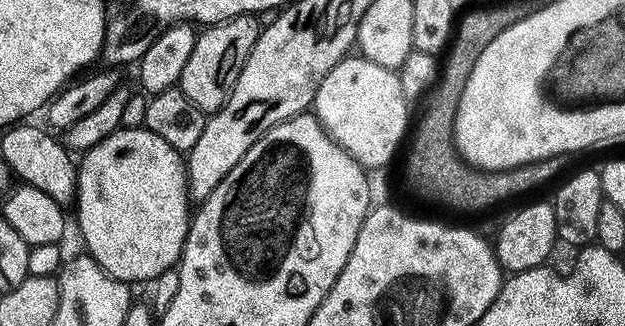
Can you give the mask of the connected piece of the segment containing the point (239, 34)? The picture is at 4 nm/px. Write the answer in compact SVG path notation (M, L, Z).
M237 16L223 24L209 25L197 33L194 49L184 66L184 74L180 87L184 95L204 114L221 111L232 94L236 80L248 62L248 54L252 54L252 46L256 46L256 38L260 31L259 21L253 16Z

